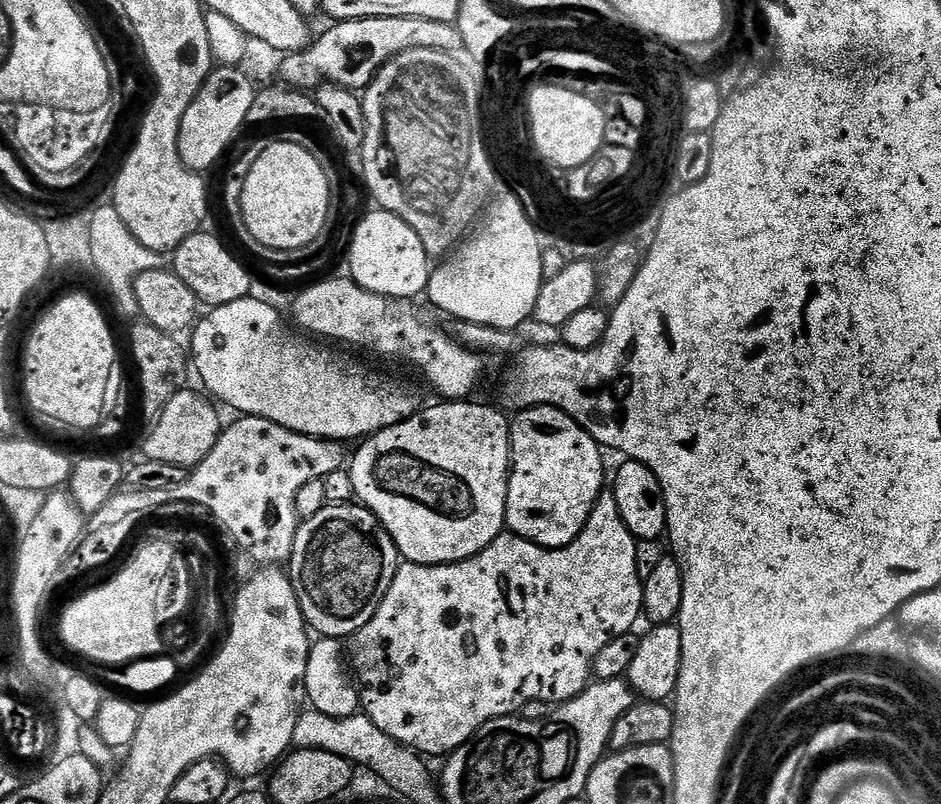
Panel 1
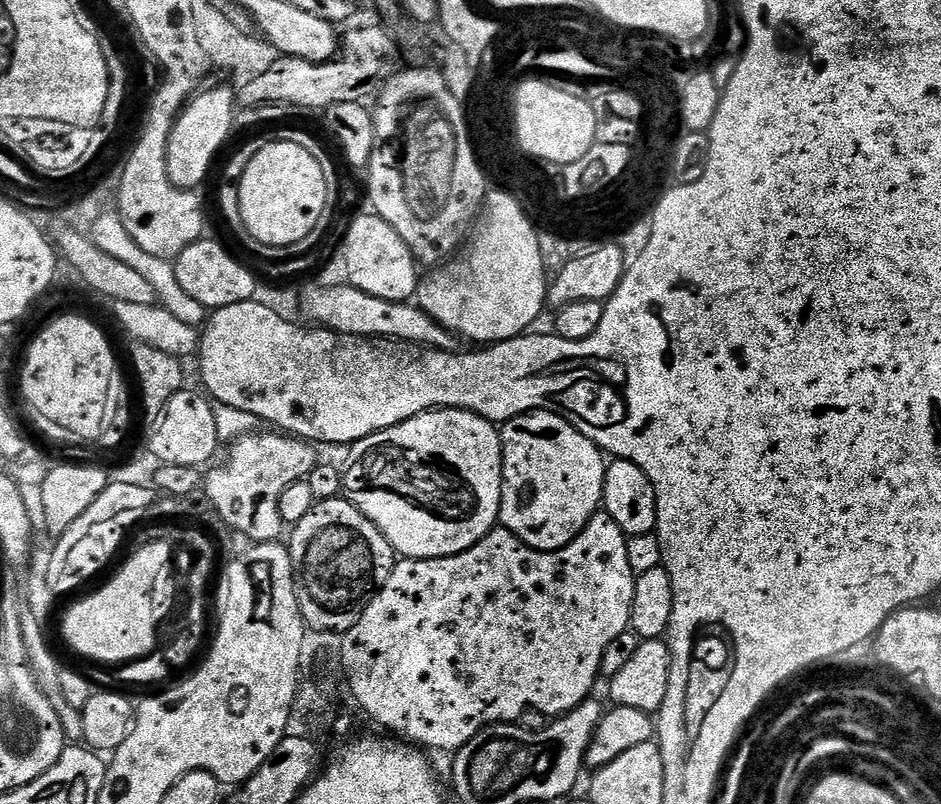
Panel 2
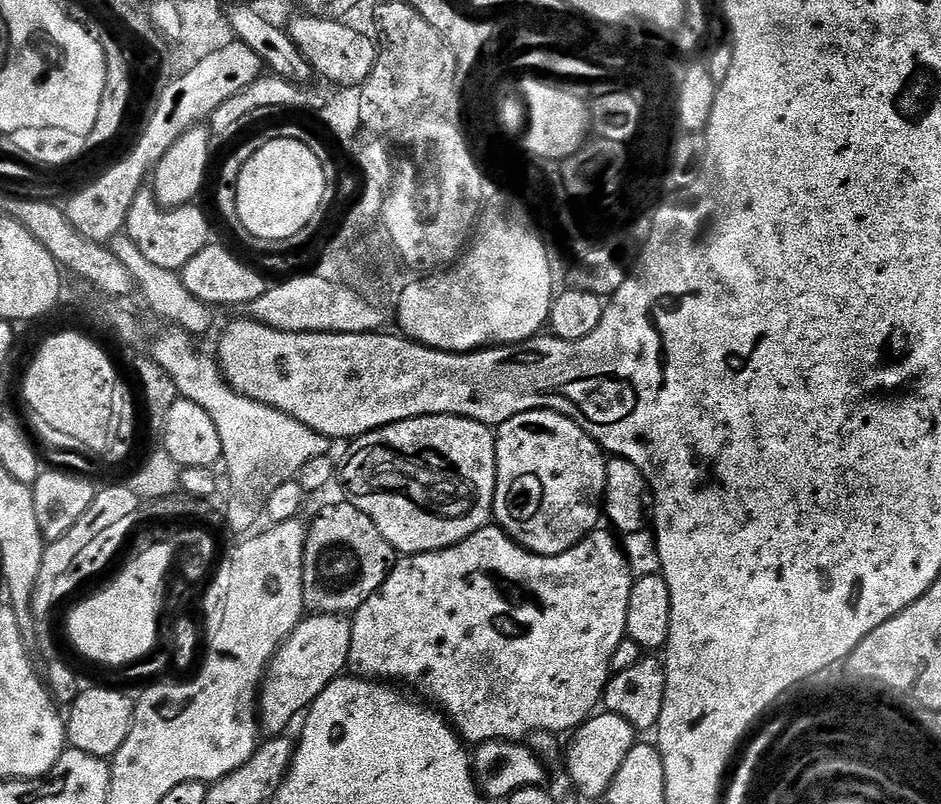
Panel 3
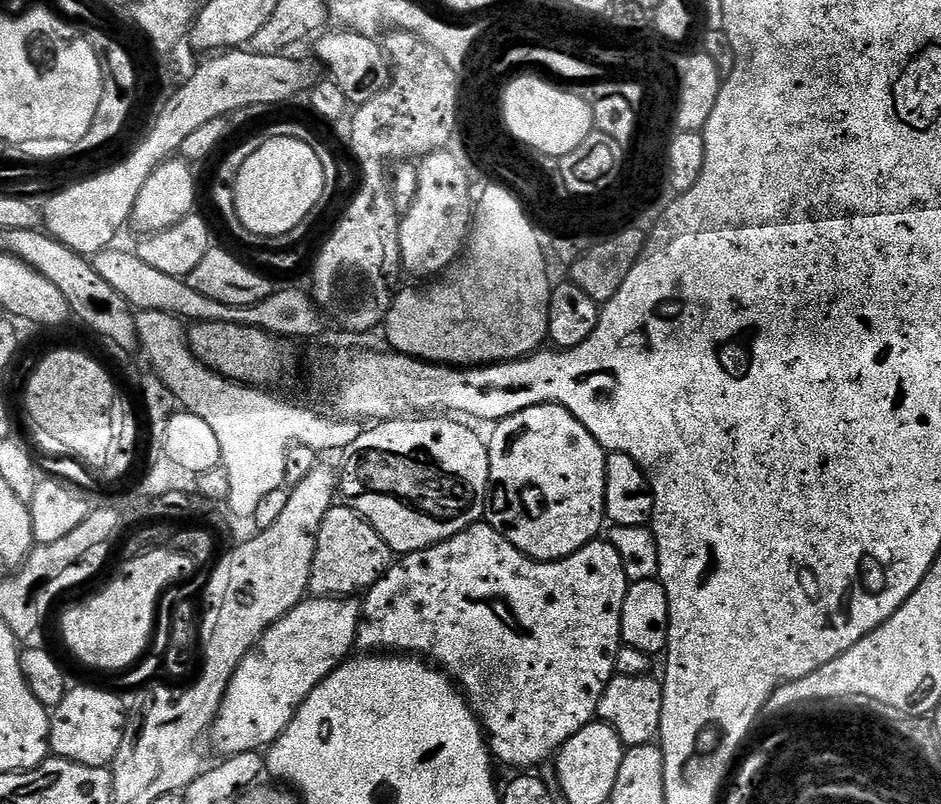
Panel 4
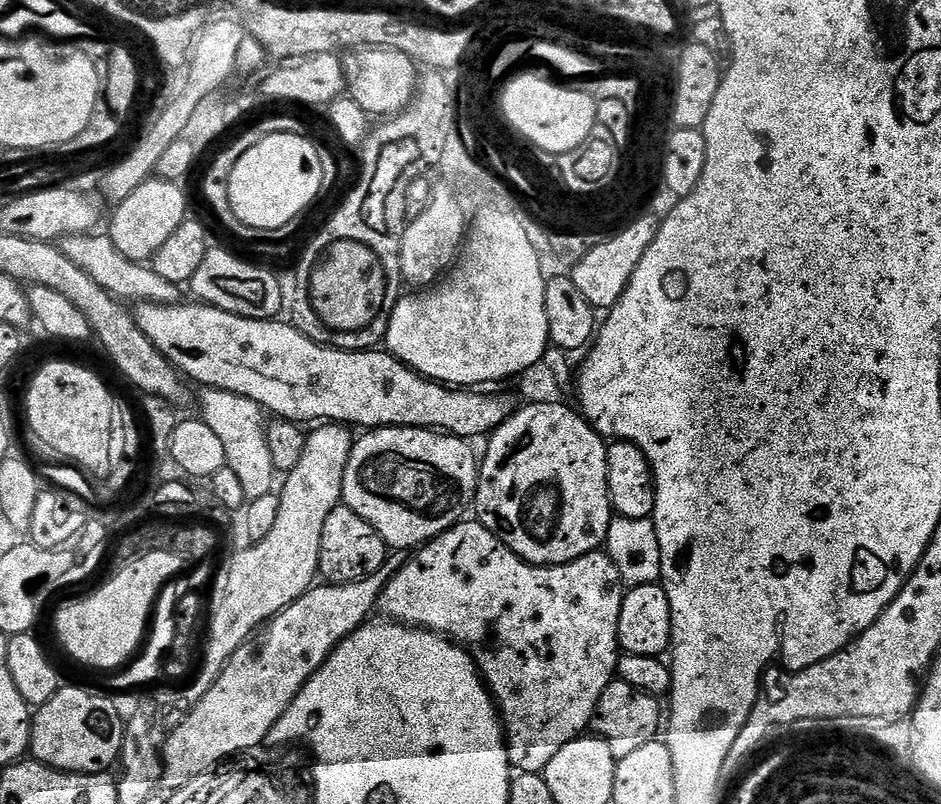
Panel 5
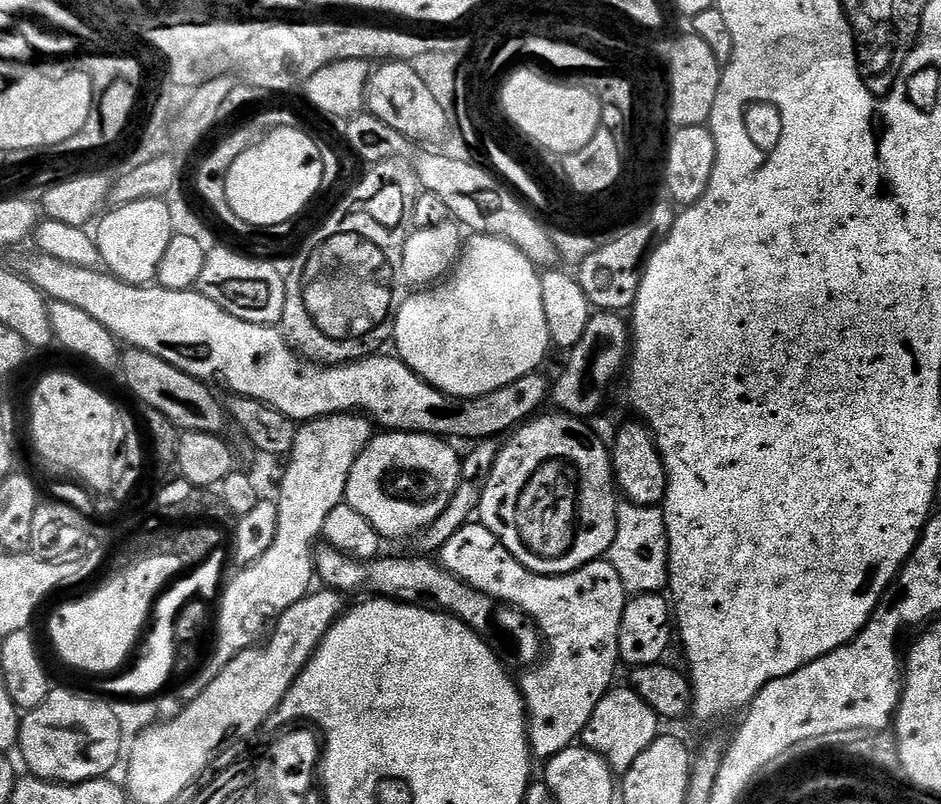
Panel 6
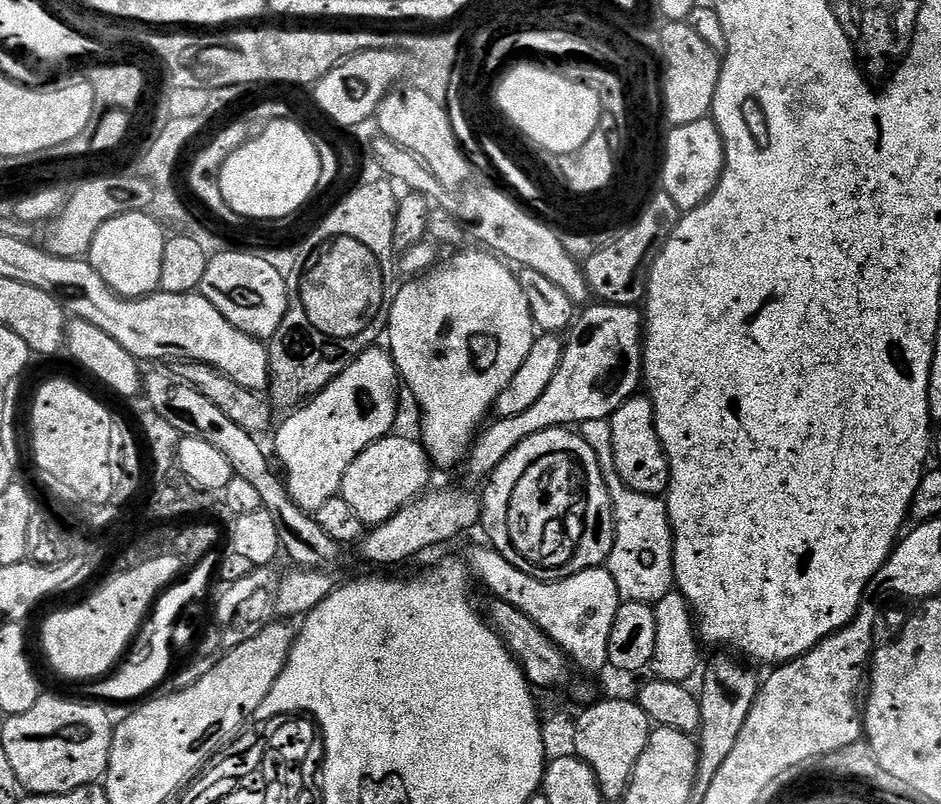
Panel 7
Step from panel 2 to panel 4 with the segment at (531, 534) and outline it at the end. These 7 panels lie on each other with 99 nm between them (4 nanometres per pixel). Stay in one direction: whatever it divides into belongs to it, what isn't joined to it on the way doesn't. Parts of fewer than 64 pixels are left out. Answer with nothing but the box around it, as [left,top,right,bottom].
[486,404,608,562]

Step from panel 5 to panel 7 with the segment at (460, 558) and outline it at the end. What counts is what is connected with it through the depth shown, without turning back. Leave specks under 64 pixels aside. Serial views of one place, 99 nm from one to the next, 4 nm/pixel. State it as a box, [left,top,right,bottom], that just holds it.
[466,546,622,674]

